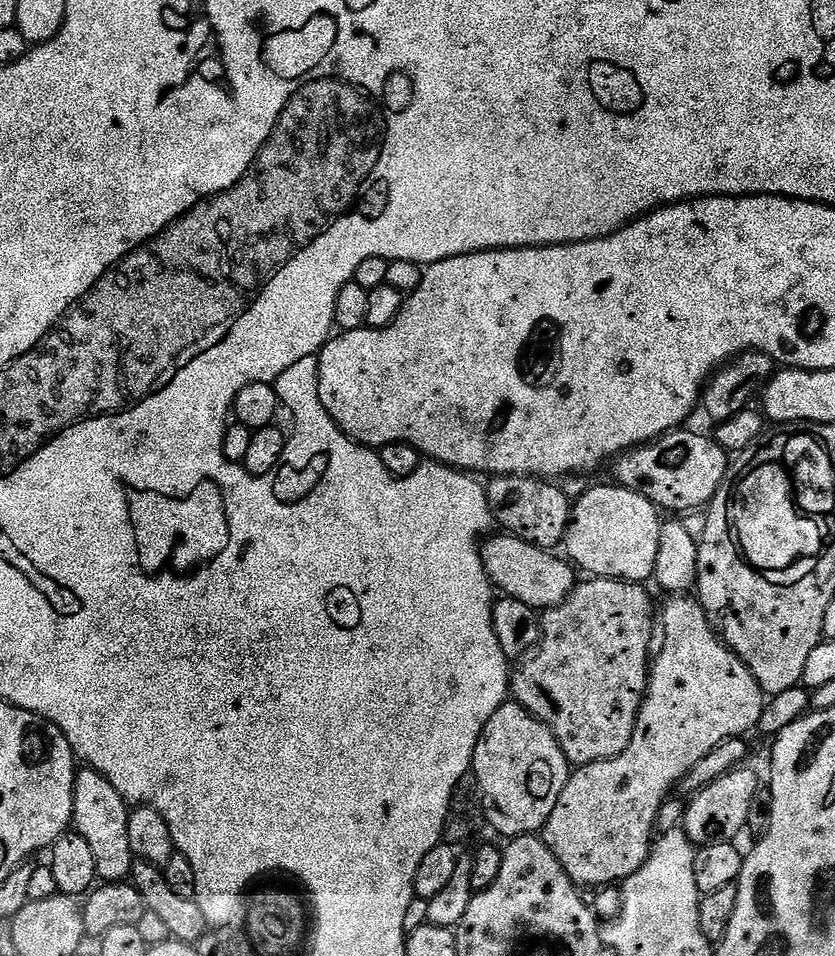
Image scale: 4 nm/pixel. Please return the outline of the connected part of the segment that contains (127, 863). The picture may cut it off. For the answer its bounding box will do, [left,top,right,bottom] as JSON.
[74,766,133,882]

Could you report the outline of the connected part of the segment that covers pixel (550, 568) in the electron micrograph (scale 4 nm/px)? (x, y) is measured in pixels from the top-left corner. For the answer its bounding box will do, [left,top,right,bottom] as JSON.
[480,535,578,610]

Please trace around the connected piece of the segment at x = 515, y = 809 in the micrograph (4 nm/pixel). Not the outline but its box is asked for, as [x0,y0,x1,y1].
[470,702,570,838]

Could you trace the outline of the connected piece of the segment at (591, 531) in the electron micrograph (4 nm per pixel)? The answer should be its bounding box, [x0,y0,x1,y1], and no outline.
[566,487,661,581]

